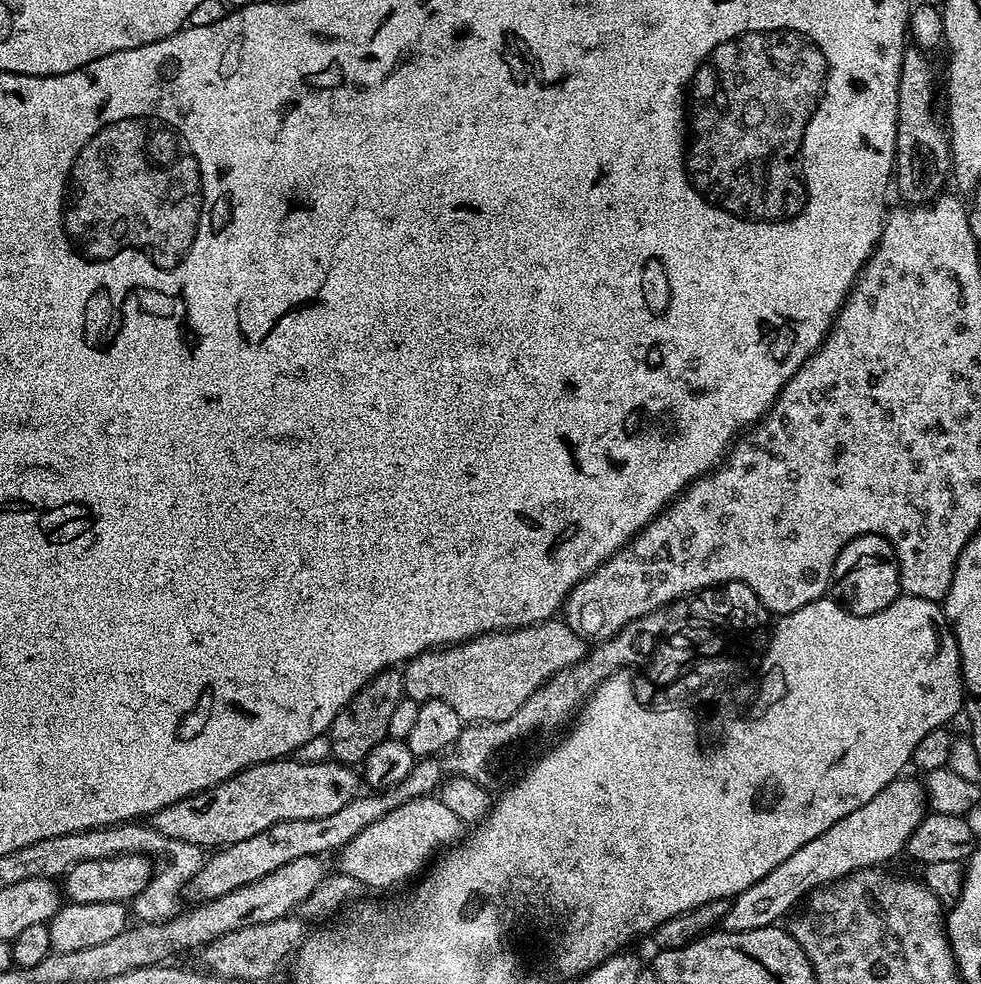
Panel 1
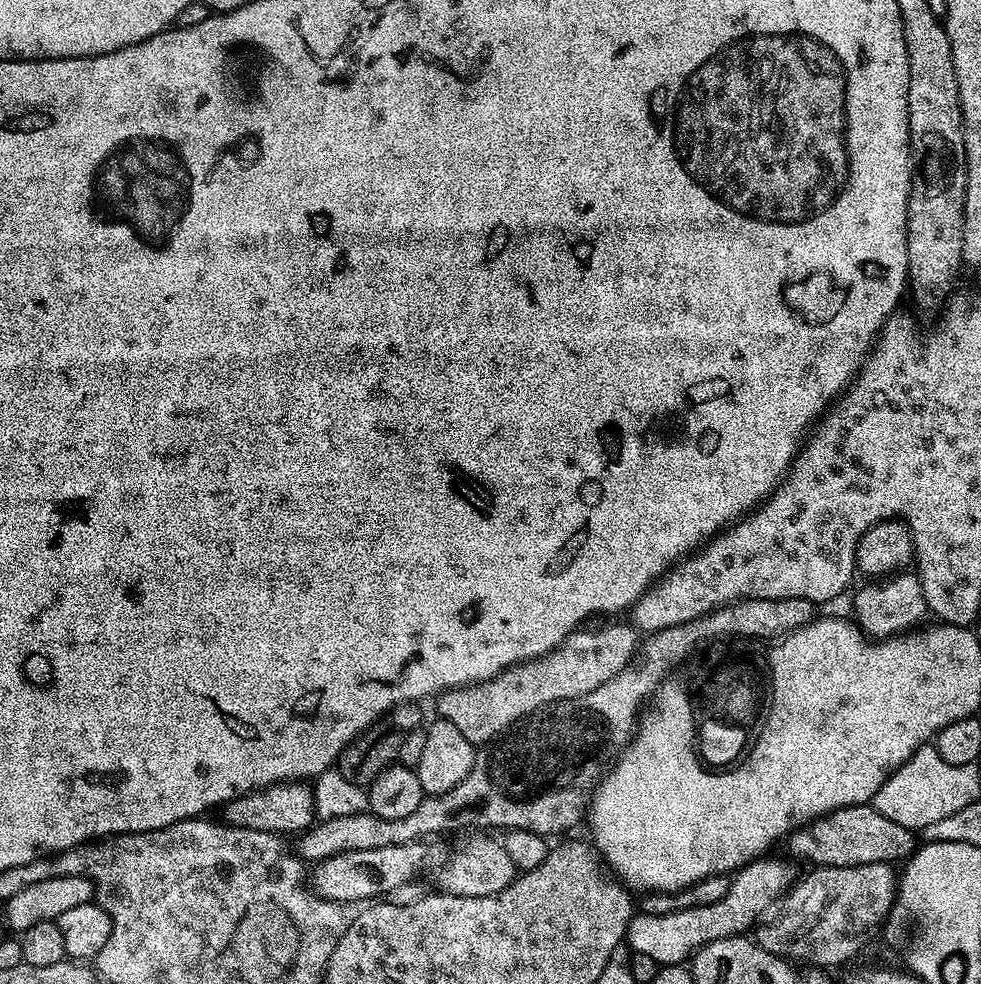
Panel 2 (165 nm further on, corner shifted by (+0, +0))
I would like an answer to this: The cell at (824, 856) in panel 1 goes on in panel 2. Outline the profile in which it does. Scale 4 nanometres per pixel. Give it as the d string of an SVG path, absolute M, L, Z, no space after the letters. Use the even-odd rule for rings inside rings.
M757 858L745 864L732 876L730 890L726 890L726 895L718 902L710 902L710 906L690 906L677 912L660 910L660 913L633 915L628 923L627 947L630 946L632 952L654 958L658 966L684 964L706 943L747 933L798 879L795 863L787 859L768 859Z

